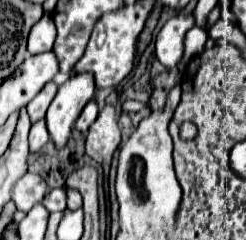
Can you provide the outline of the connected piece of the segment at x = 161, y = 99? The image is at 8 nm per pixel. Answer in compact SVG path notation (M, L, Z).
M153 89L151 97L149 97L149 103L147 103L147 109L151 109L151 111L163 109L165 103L167 103L167 93L169 93L167 89Z

